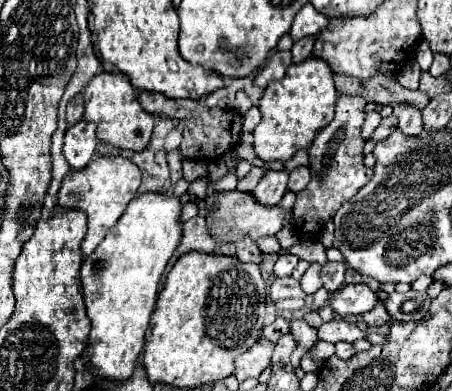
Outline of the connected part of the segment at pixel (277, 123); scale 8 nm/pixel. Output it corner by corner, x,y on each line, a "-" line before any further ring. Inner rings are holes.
310,57
308,61
294,63
280,81
268,83
258,103
262,121
254,129
254,151
262,161
286,161
298,149
310,147
314,135
326,127
334,117
338,91
334,87
334,73
326,61

